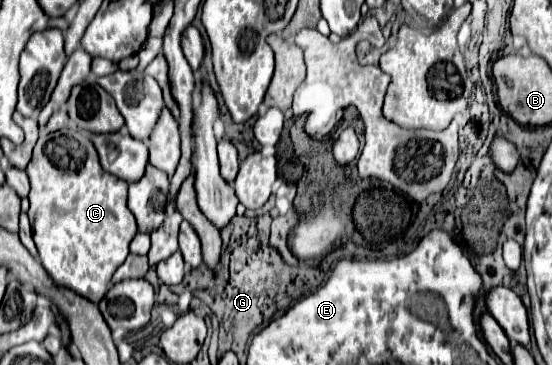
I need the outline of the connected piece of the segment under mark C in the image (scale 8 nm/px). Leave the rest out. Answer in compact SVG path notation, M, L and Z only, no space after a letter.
M56 131L50 135L42 135L34 147L32 161L28 163L26 171L30 177L28 217L32 223L34 243L38 247L42 267L58 287L66 287L90 299L92 303L100 303L100 299L106 295L114 271L128 257L130 241L138 233L136 219L126 207L128 183L102 171L94 145L78 131Z

